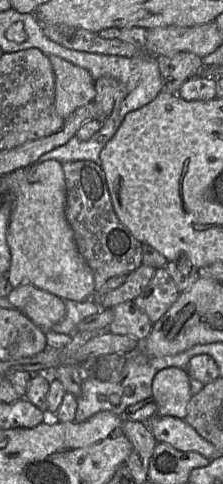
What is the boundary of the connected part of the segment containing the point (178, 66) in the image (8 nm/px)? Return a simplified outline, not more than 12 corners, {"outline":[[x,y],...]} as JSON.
{"outline":[[179,52],[155,59],[167,92],[202,75],[202,59]]}

